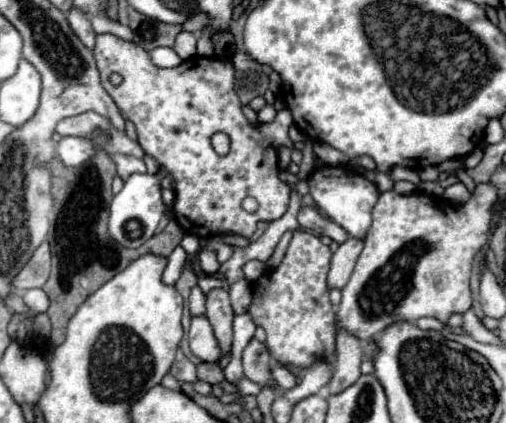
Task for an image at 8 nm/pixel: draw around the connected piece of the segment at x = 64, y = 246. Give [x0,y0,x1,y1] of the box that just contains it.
[43,148,185,354]

